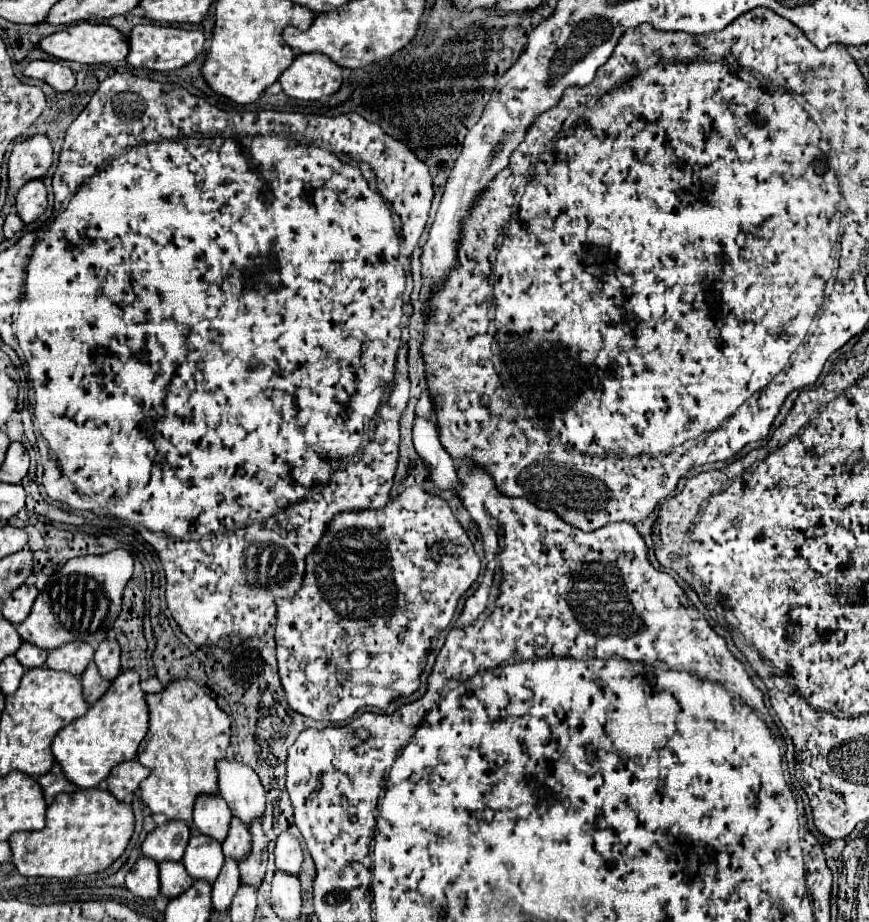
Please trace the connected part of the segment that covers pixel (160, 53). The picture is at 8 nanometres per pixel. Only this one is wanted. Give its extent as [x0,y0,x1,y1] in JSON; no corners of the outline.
[128,23,204,71]

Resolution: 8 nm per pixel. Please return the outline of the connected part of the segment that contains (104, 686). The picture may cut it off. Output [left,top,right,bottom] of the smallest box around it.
[82,661,110,705]

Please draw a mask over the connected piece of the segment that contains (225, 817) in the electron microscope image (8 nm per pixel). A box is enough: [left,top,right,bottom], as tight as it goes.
[194,797,232,843]

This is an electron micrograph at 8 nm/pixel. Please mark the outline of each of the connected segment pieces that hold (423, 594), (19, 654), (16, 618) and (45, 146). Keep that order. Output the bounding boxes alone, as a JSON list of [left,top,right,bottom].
[[276,487,480,721],[16,643,48,669],[2,583,38,625],[8,135,52,191]]

